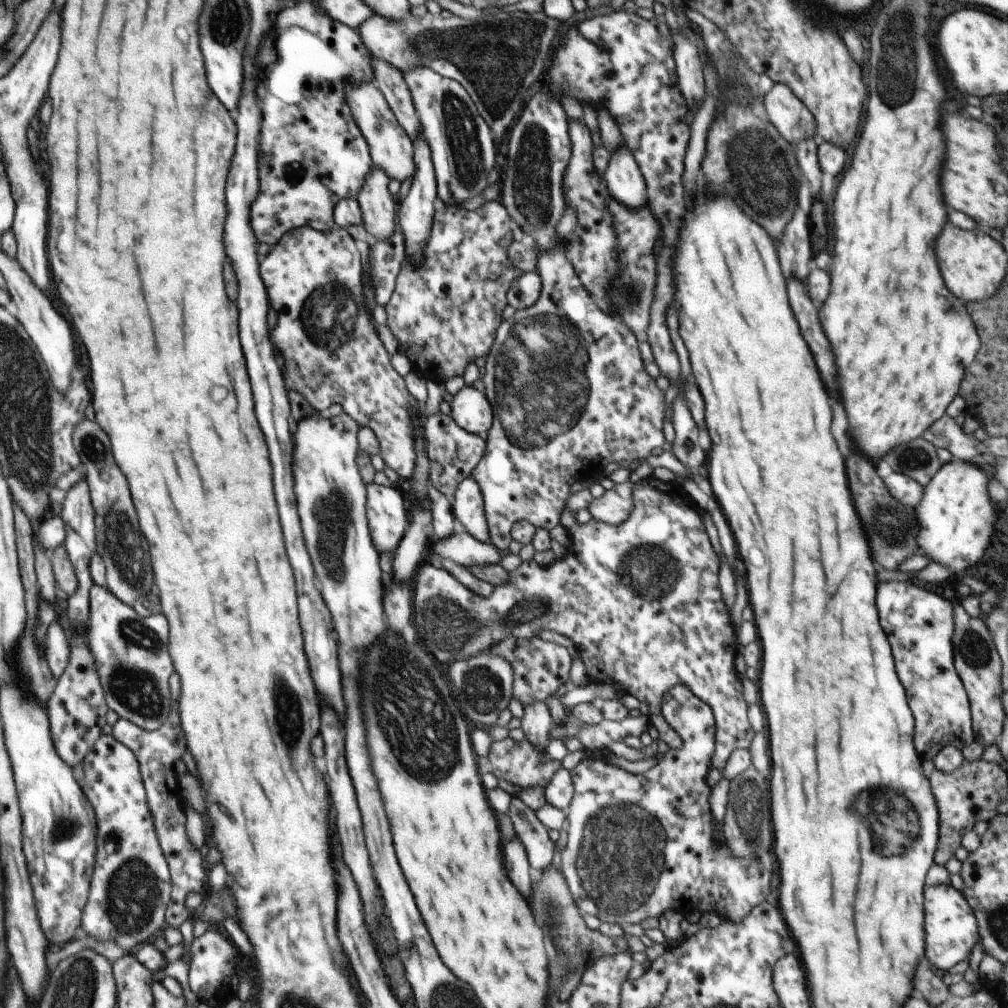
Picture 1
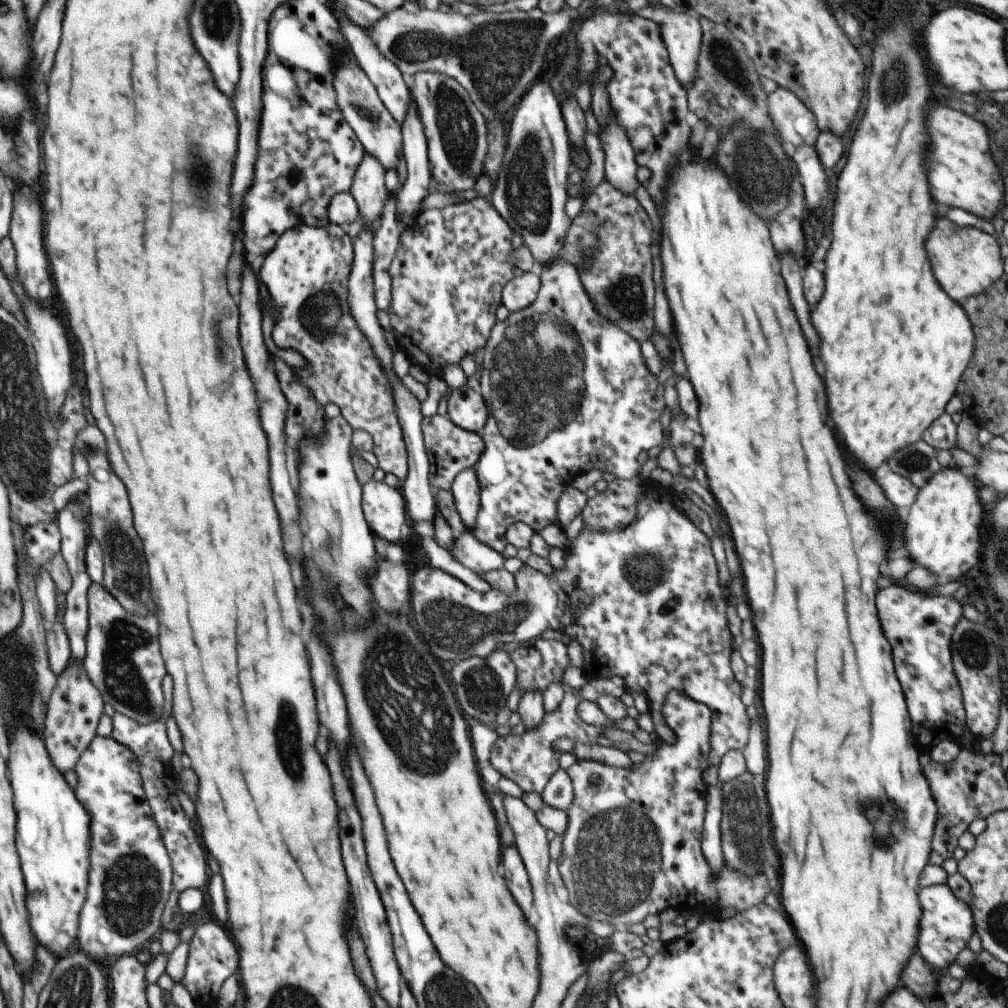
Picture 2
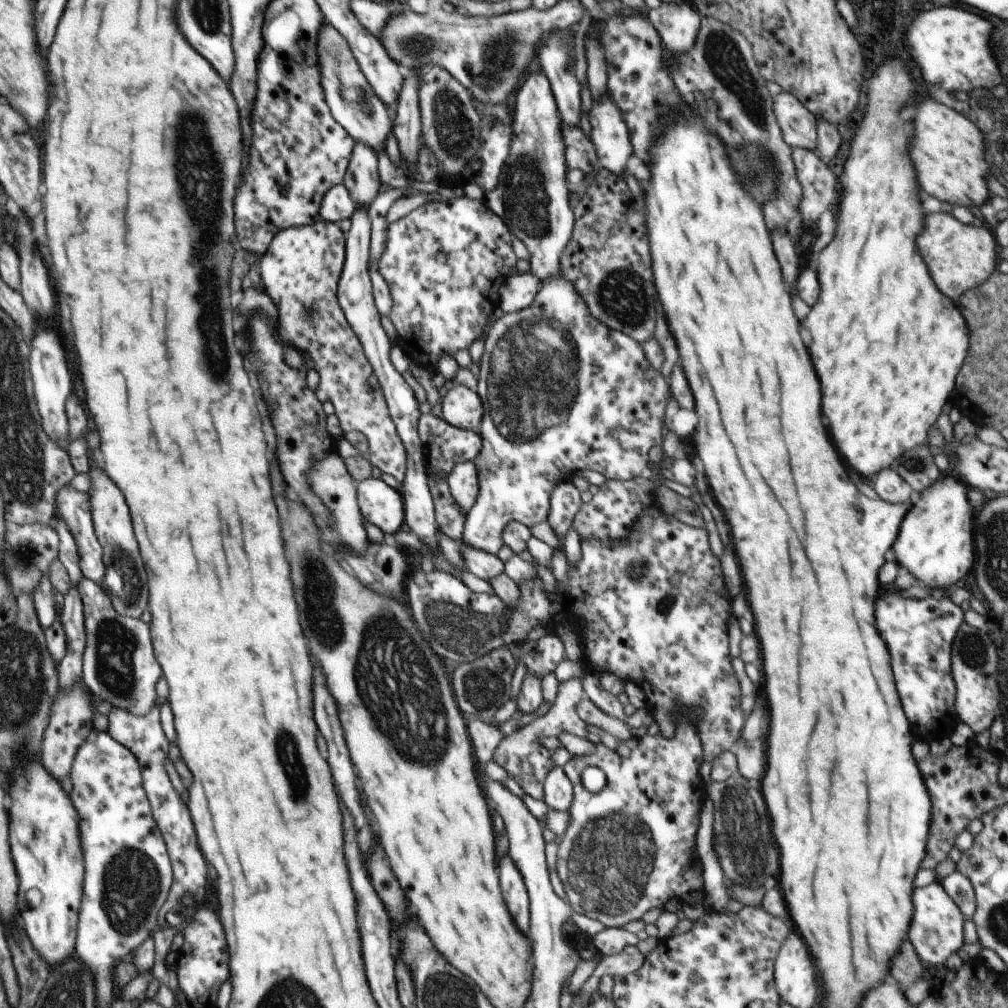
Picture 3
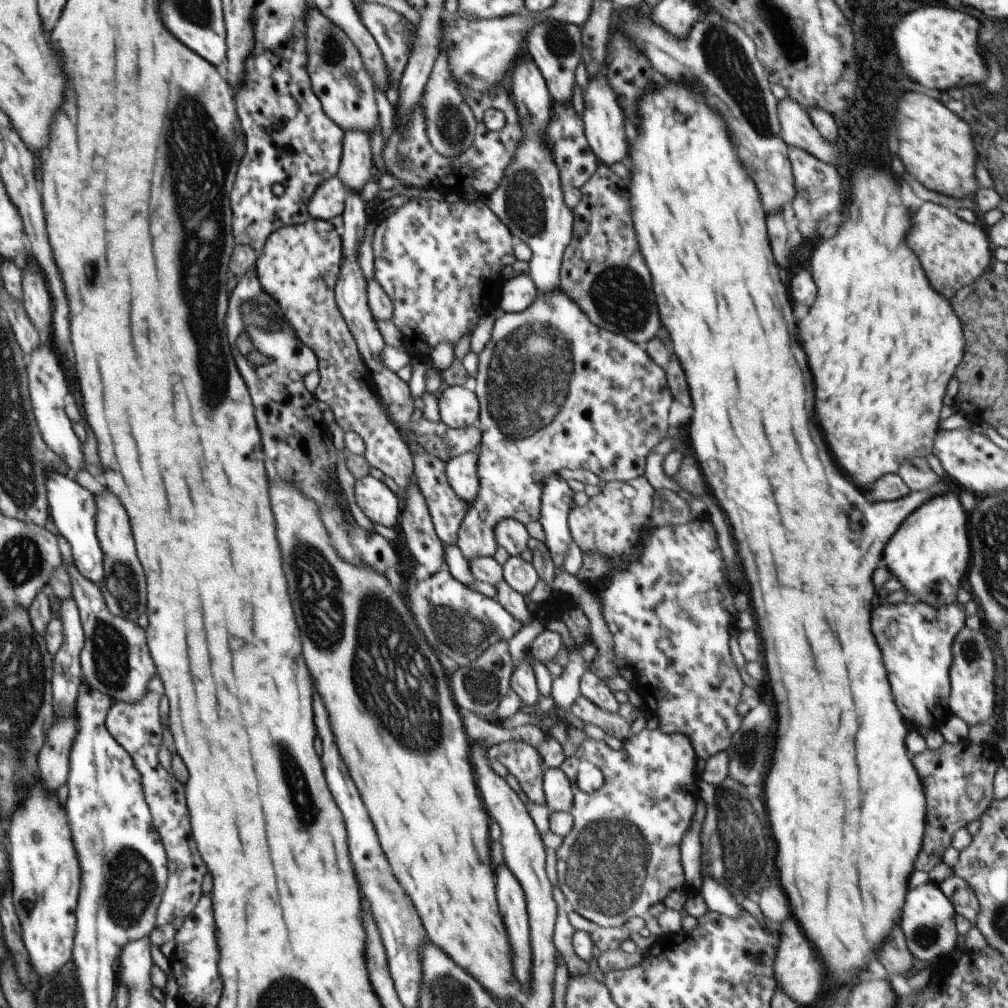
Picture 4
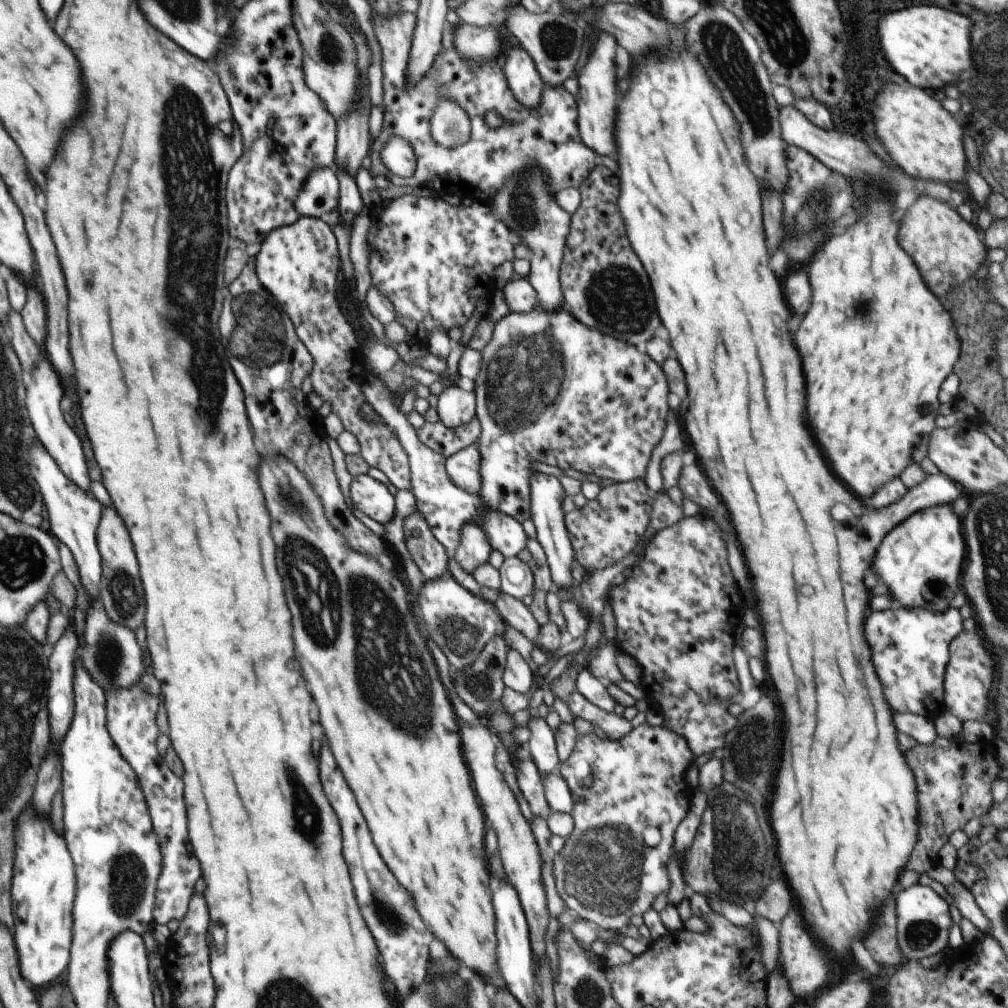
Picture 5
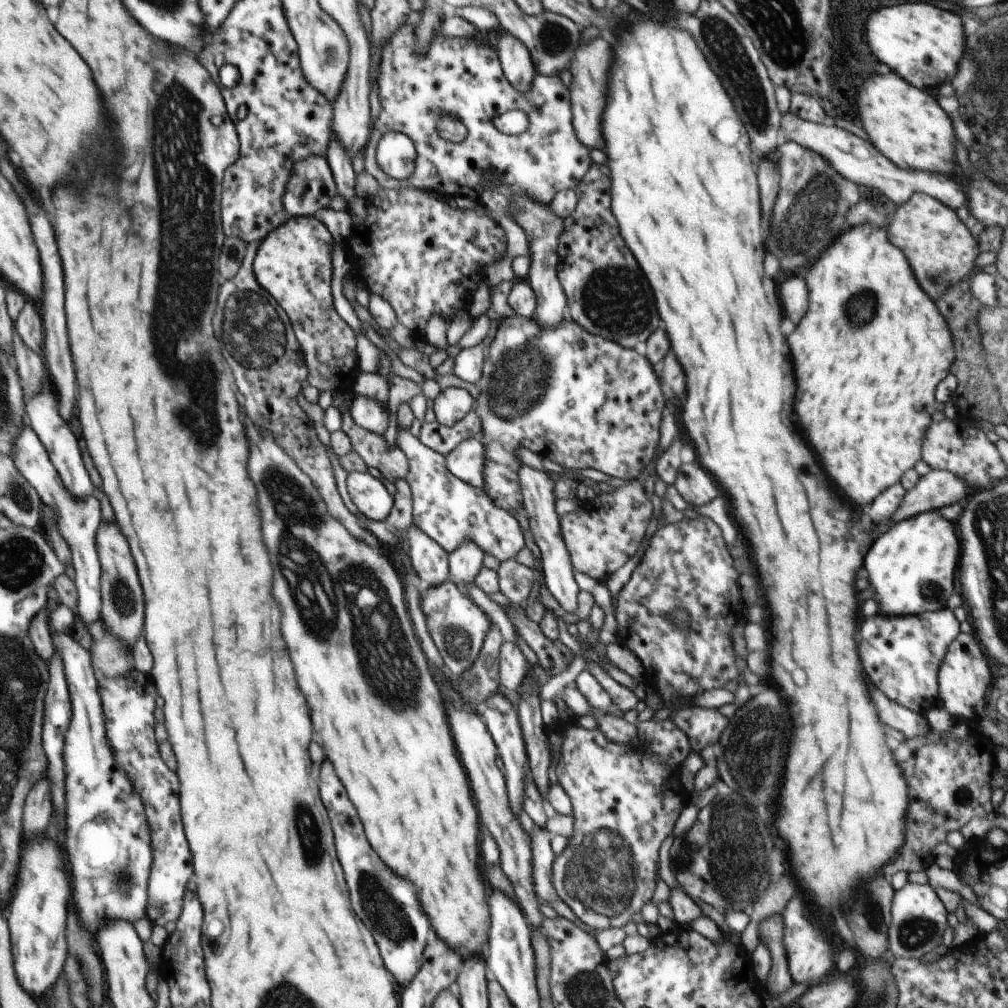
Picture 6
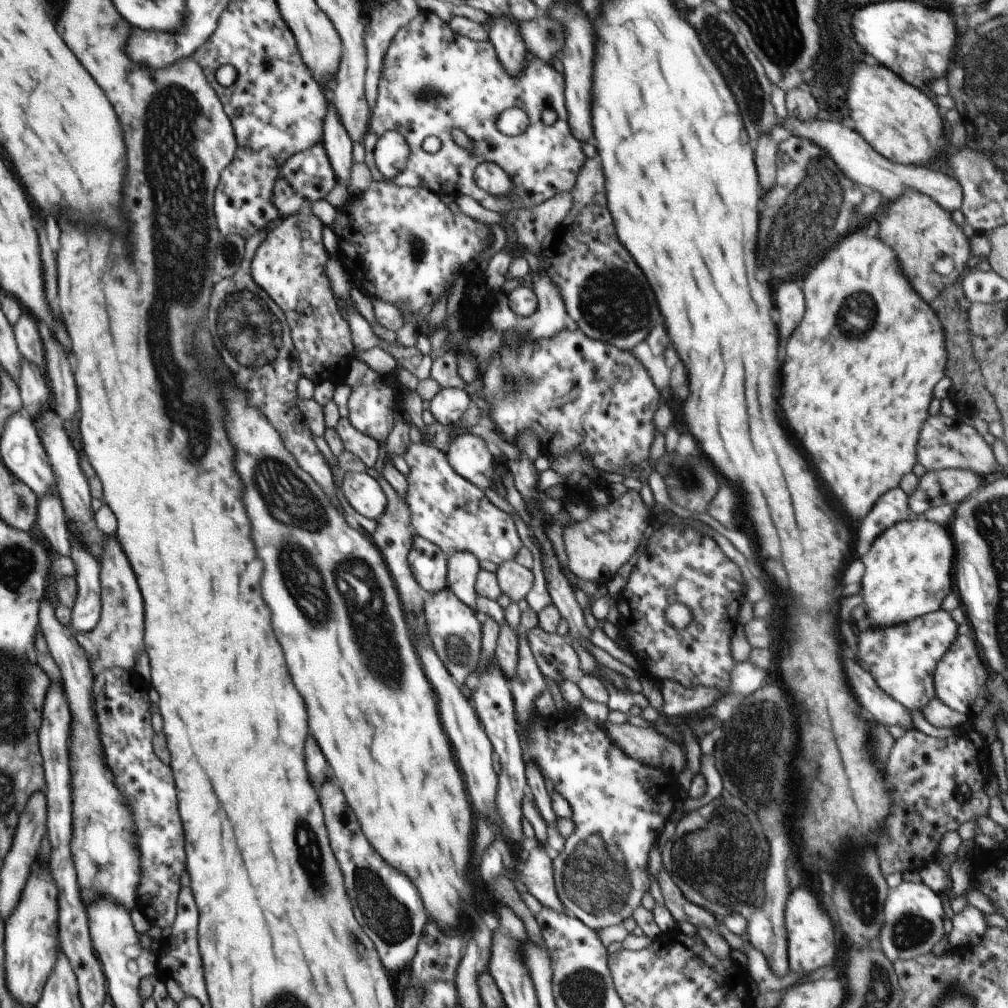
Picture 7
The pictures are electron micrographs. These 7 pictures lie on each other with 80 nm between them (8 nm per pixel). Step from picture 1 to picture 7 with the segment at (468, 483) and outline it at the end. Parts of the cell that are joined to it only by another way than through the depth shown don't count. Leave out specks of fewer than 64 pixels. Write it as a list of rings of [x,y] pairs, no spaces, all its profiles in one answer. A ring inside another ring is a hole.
[[[472,433],[456,436],[445,455],[450,466],[462,478],[483,491],[491,488],[496,474],[496,461],[480,436]]]

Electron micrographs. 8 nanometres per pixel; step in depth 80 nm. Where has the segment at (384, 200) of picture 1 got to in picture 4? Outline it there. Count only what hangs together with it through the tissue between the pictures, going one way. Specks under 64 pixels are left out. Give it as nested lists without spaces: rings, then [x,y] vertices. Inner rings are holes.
[[[344,130],[337,178],[347,190],[360,193],[376,177],[369,135],[362,130]]]

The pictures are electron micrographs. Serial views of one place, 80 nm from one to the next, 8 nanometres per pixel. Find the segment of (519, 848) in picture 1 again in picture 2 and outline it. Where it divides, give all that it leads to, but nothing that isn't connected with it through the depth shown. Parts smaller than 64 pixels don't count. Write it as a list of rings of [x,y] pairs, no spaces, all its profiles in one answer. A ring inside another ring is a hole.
[[[516,845],[505,848],[506,850],[502,852],[502,866],[504,866],[508,888],[514,894],[516,902],[522,906],[526,918],[538,918],[533,899],[533,886],[529,881],[529,874],[524,866],[524,861],[519,855]]]

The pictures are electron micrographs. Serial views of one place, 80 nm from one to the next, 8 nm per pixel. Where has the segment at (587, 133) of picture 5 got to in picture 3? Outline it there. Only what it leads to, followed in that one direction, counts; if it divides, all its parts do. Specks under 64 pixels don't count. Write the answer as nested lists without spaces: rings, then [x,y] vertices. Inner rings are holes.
[[[603,95],[598,100],[592,100],[592,107],[588,113],[591,125],[589,139],[594,146],[601,166],[605,170],[610,170],[612,174],[622,177],[622,174],[627,171],[626,164],[628,164],[628,158],[632,156],[630,136],[628,136],[622,112],[616,108],[616,104],[612,104],[612,102],[604,100],[604,98],[608,98],[608,96]]]

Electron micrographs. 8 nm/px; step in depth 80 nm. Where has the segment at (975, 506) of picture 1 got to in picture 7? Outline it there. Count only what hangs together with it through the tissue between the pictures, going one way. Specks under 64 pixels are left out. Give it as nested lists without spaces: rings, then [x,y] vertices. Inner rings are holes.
[[[916,517],[914,520],[898,521],[883,533],[872,544],[870,552],[862,558],[866,572],[862,578],[864,602],[868,610],[868,618],[874,626],[904,625],[926,613],[942,609],[944,599],[952,593],[954,580],[954,544],[950,538],[947,525],[941,525],[926,518]]]

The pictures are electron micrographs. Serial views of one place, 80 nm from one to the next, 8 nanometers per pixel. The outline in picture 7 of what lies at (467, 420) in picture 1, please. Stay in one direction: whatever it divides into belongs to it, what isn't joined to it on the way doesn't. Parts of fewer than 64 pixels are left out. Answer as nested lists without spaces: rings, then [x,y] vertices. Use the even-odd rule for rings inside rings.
[[[444,387],[430,402],[436,421],[447,429],[456,426],[470,406],[470,395],[461,388]]]

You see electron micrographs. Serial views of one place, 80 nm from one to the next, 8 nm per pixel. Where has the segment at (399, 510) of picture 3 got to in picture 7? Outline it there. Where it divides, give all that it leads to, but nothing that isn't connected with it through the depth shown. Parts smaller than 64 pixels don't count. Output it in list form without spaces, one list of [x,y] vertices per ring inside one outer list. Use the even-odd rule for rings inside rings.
[[[346,472],[342,488],[347,504],[367,519],[377,521],[385,513],[387,496],[368,473]]]

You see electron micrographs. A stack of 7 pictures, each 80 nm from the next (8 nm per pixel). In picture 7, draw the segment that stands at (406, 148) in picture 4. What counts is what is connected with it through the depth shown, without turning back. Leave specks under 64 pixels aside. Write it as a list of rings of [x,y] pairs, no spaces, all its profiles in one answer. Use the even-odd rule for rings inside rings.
[[[420,10],[394,35],[383,58],[377,101],[375,107],[371,109],[369,127],[362,140],[365,148],[365,163],[372,173],[373,180],[388,180],[375,165],[374,149],[377,140],[385,132],[398,131],[408,141],[411,150],[406,168],[392,179],[392,182],[400,187],[426,187],[436,194],[450,194],[454,198],[466,194],[484,208],[499,213],[506,213],[511,208],[533,209],[555,194],[569,192],[575,185],[586,158],[582,152],[582,144],[574,138],[568,122],[565,80],[563,74],[558,73],[553,66],[546,64],[542,59],[537,59],[530,52],[527,52],[526,60],[526,68],[521,74],[517,77],[510,76],[496,56],[494,45],[489,39],[474,41],[457,34],[436,13]],[[512,107],[521,108],[527,112],[529,118],[528,128],[516,137],[502,134],[496,126],[499,114]],[[546,108],[552,108],[557,112],[557,121],[553,125],[546,125],[542,121],[542,112]],[[454,129],[466,133],[471,140],[471,149],[462,148],[454,142],[451,137]],[[427,136],[436,136],[440,139],[441,148],[436,153],[428,153],[422,149],[422,141]],[[483,162],[496,163],[506,171],[513,182],[513,197],[498,200],[476,184],[474,171]]]

